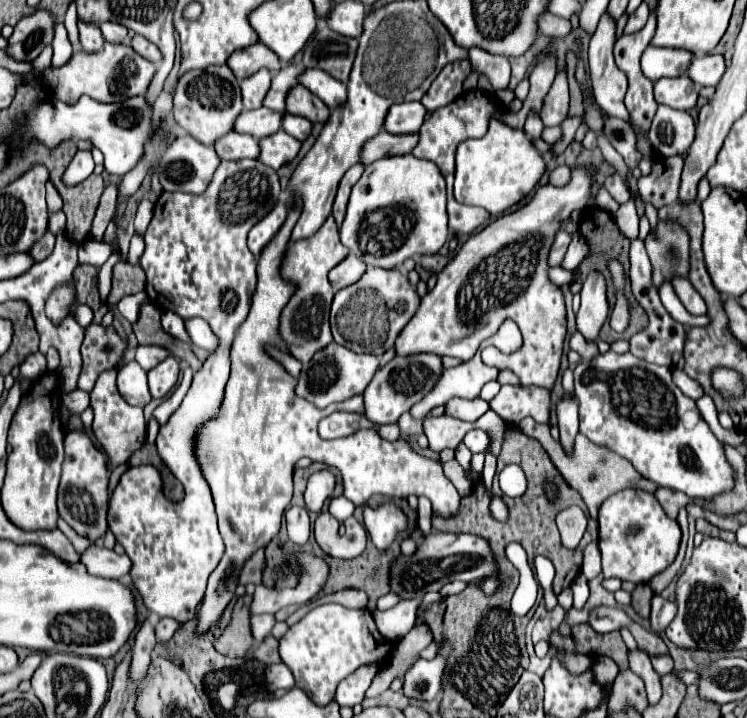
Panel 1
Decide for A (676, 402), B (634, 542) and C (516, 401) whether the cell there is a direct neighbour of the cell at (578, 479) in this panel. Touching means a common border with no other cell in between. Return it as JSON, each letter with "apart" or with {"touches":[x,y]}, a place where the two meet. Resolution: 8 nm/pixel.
{"A":{"touches":[611,452]},"B":{"touches":[620,491]},"C":{"touches":[534,420]}}

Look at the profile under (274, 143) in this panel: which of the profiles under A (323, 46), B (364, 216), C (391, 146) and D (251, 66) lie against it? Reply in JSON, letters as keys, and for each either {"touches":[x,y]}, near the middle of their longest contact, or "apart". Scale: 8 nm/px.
{"A":"apart","B":"apart","C":"apart","D":"apart"}

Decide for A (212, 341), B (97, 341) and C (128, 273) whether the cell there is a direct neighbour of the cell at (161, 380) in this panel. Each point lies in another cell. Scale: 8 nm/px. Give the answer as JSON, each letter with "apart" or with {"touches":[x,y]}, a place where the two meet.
{"A":"apart","B":"apart","C":"apart"}

